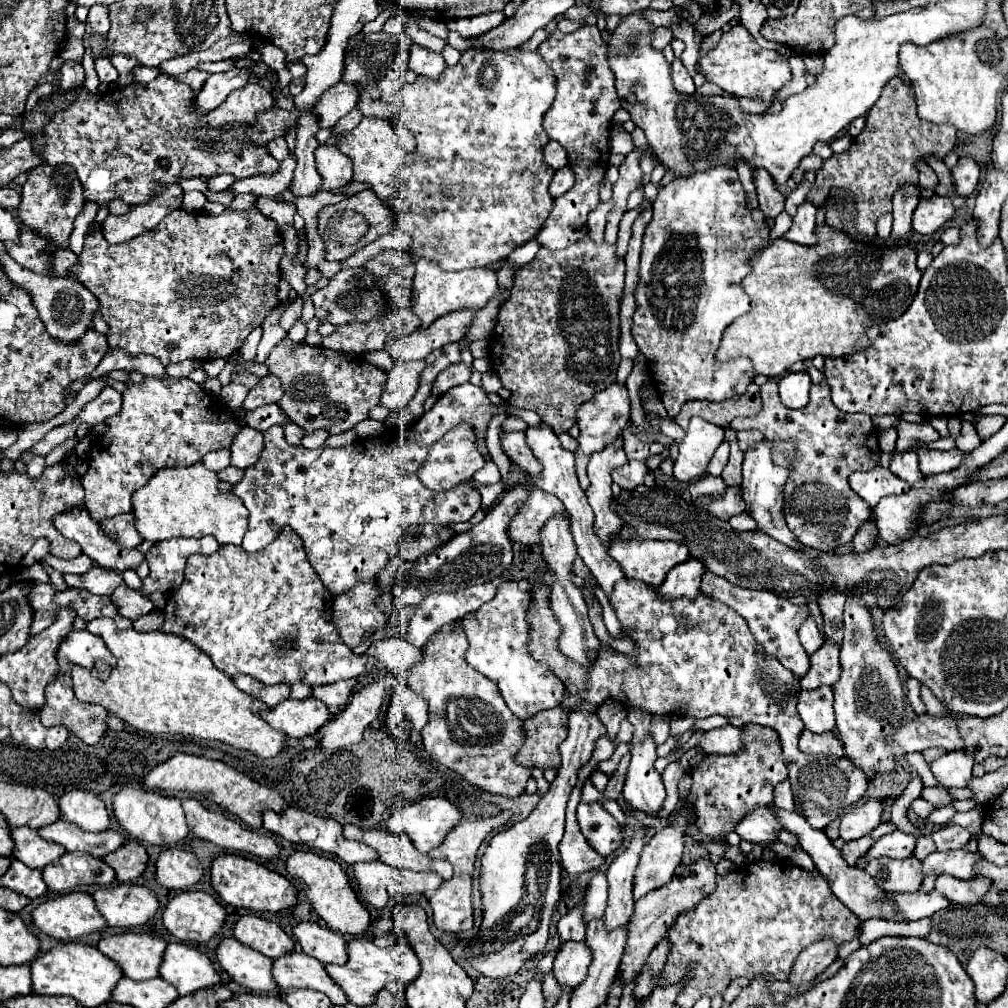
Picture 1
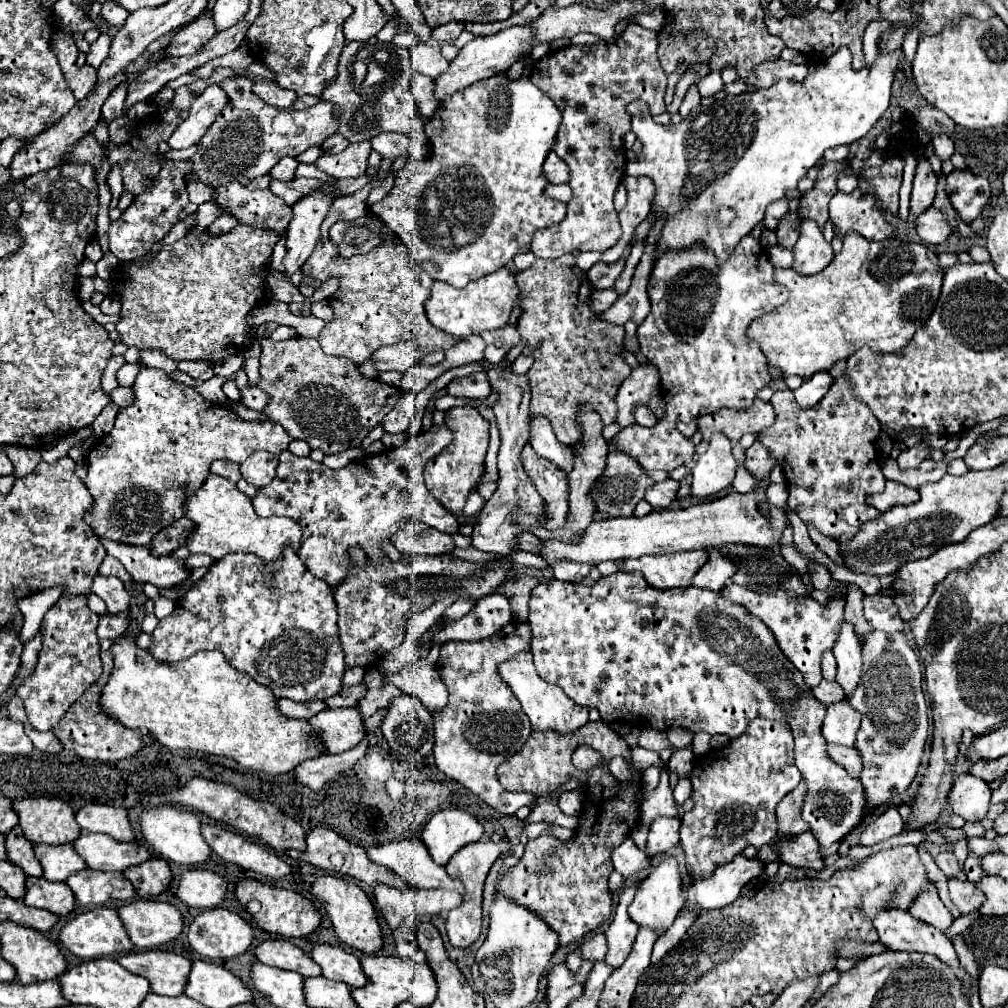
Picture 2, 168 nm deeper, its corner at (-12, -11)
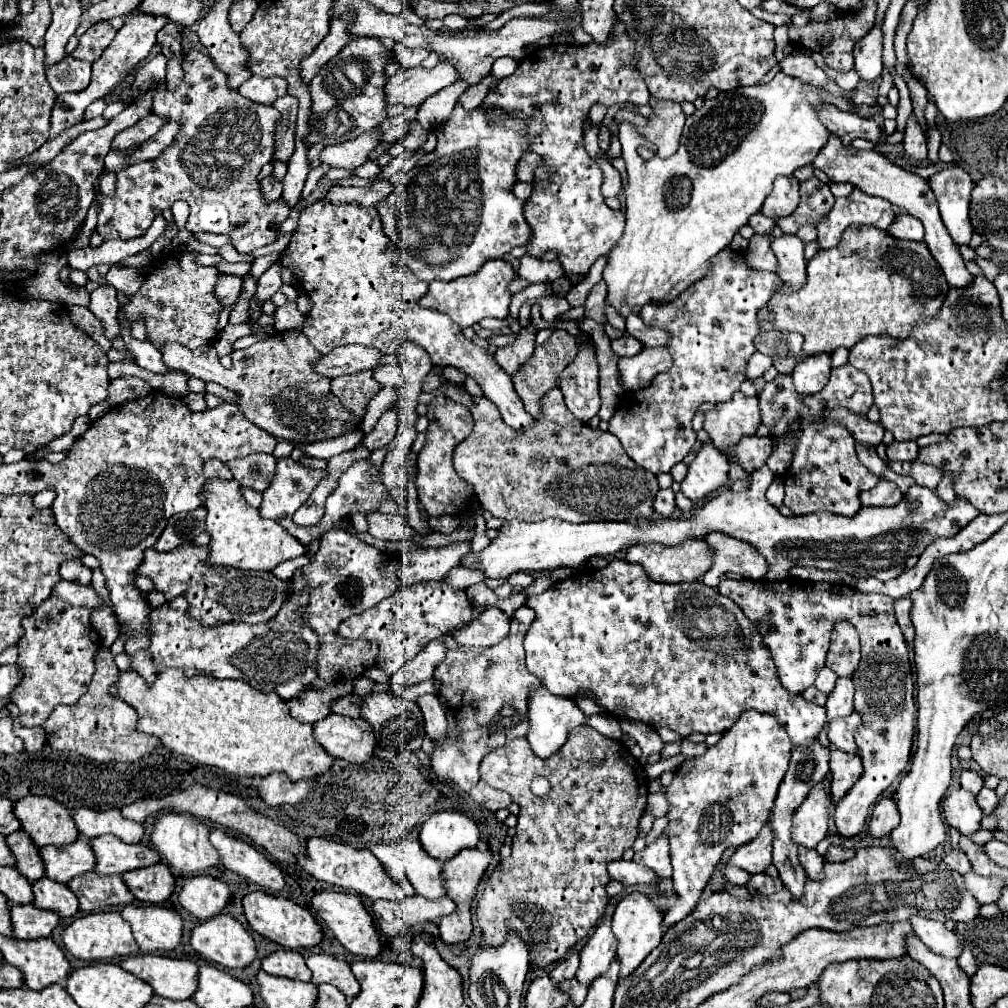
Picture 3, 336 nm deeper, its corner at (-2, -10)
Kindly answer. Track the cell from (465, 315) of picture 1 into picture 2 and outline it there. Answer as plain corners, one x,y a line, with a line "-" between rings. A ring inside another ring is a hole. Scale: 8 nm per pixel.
411,341
395,343
391,347
379,347
375,355
369,359
375,363
377,371
401,371
407,373
413,367
413,361
423,357
423,351
419,351

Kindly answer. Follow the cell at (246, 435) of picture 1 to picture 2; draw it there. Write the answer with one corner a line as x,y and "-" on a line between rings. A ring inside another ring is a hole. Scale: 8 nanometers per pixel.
257,451
253,455
249,455
243,463
241,463
241,475
247,483
255,485
255,487
265,487
271,483
271,479
275,477
275,467
277,467
279,459
273,453
267,451

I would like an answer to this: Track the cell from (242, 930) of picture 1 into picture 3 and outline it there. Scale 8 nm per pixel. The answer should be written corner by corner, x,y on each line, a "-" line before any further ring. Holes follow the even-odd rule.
277,950
261,960
261,968
273,976
285,976
301,982
311,982
311,970
305,958
295,950

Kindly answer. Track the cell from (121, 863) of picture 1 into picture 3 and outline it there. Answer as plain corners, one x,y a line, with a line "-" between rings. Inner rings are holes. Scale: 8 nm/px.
163,862
125,872
123,882
141,902
163,904
173,892
173,874

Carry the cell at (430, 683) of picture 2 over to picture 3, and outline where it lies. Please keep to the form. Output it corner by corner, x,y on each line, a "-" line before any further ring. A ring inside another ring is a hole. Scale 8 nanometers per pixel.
423,694
423,696
417,698
417,704
419,704
421,712
423,712
427,734
435,742
441,742
445,738
447,722
445,722
445,712
443,712
443,706
441,706
439,698
435,694

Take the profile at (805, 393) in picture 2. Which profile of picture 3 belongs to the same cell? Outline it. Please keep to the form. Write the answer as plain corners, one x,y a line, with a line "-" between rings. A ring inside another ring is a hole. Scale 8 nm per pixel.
821,354
821,358
805,358
793,370
795,390
799,394
817,394
823,390
831,374
831,356

